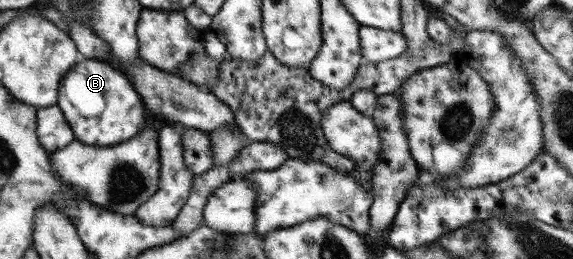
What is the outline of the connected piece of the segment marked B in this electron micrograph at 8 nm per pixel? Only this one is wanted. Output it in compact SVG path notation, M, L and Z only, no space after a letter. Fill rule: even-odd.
M80 57L59 81L56 105L73 131L75 141L91 146L113 146L133 138L145 126L144 104L129 79L100 59Z

